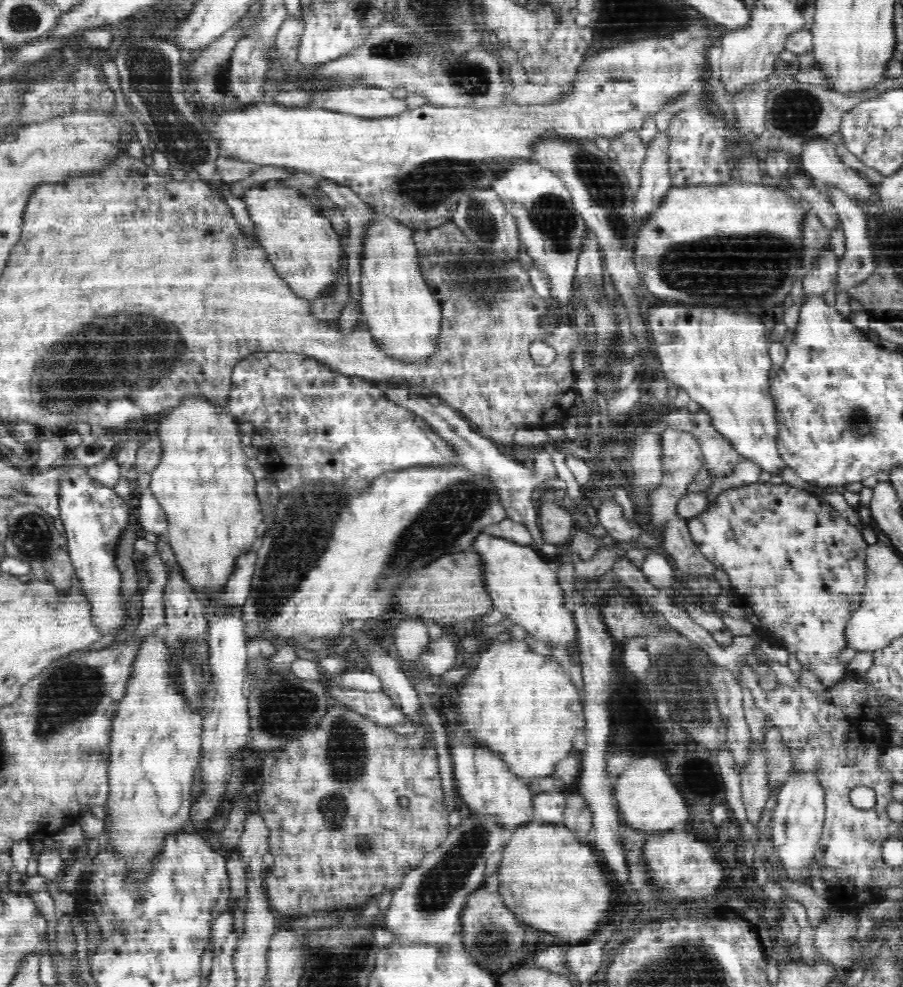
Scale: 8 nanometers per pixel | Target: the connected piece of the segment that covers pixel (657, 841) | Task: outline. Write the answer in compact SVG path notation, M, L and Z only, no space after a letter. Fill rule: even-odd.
M664 832L664 836L650 836L645 842L644 853L646 863L650 867L650 874L654 872L656 874L656 880L658 884L665 886L666 890L670 891L670 894L676 894L678 898L690 898L690 900L698 900L698 898L704 898L704 896L714 896L718 884L722 882L724 878L724 868L722 864L714 858L714 848L696 838L694 834L688 834L688 832Z

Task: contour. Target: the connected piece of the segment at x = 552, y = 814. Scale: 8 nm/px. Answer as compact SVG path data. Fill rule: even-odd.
M552 791L535 793L533 796L533 821L540 824L563 822L567 792Z

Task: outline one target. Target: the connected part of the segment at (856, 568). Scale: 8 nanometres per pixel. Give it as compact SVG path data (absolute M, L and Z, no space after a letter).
M770 482L724 490L704 512L687 520L690 537L704 557L726 572L736 606L744 608L760 640L786 649L801 666L814 670L825 687L834 686L846 674L838 658L846 640L843 630L852 612L860 606L866 579L866 550L859 528L852 526L822 496Z

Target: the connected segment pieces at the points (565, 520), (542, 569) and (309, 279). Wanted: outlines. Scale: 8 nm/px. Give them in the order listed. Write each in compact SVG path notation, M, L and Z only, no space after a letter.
M556 501L540 505L539 528L546 543L564 547L572 539L574 522L568 507Z
M481 533L481 536L474 542L474 544L469 548L469 551L477 552L478 555L483 556L484 565L486 566L486 578L487 578L487 588L489 597L493 602L493 609L499 610L504 613L508 619L516 624L520 624L523 626L528 632L529 636L531 636L534 640L544 640L544 642L550 642L550 644L554 644L554 648L562 648L562 650L566 650L566 652L574 652L576 656L578 656L578 652L576 652L576 637L578 637L578 626L576 625L575 618L572 618L572 612L568 612L566 610L566 606L564 606L564 598L562 598L562 588L558 586L558 582L556 582L556 574L550 570L550 566L538 556L540 552L535 551L530 545L523 546L518 545L517 543L500 539L492 536L488 536L487 534Z
M268 180L264 184L254 185L240 197L248 209L250 220L255 226L255 234L261 242L267 260L274 264L273 267L276 268L279 276L282 276L290 284L290 288L296 292L298 297L313 301L322 296L339 277L340 270L341 240L330 221L314 209L314 205L310 204L311 200L307 196L293 192L293 188L278 181Z

